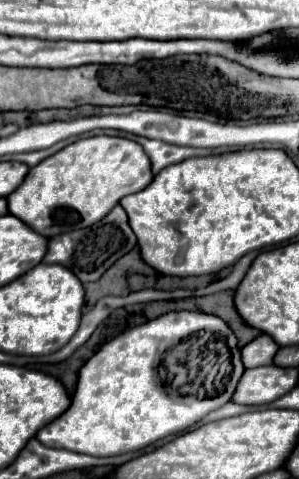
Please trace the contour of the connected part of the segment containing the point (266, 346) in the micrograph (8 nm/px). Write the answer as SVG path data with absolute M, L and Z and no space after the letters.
M261 334L253 342L249 342L245 348L241 348L241 358L245 368L267 366L267 364L273 364L273 356L277 354L277 350L279 350L277 342L271 336Z

